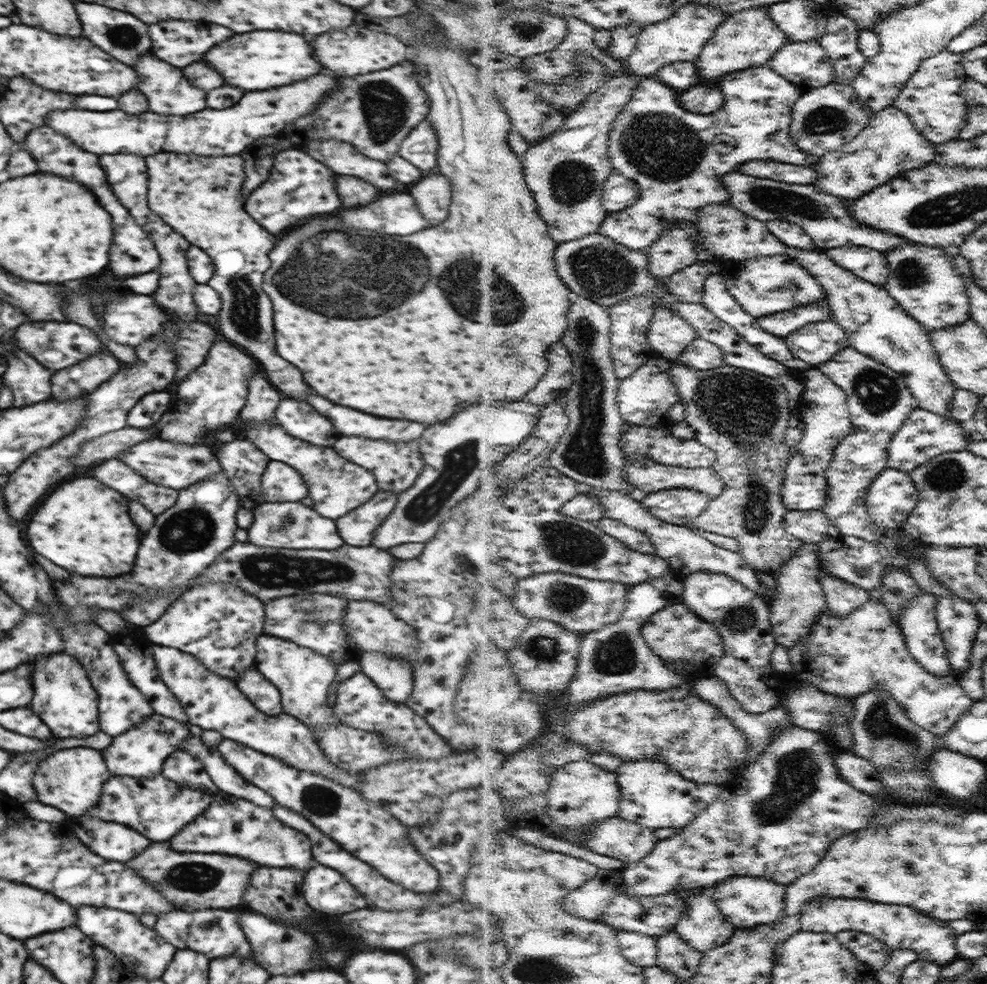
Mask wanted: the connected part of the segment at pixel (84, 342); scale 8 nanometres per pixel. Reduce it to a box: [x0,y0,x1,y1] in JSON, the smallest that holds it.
[12,322,102,370]

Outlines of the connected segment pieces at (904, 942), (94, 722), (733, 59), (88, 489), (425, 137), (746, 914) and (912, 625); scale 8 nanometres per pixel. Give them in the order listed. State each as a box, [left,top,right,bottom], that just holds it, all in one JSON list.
[[802,896,959,966],[28,652,100,738],[697,6,791,83],[26,478,140,576],[397,118,437,171],[714,876,788,930],[901,593,951,676]]

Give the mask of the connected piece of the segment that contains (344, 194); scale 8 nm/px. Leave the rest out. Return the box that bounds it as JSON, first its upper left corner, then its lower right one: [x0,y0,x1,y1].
[335,174,380,208]

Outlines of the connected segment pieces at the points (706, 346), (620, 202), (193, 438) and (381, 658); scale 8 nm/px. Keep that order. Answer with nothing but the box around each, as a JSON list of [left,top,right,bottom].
[[674,338,726,370],[604,172,641,214],[152,338,260,445],[359,652,413,703]]

